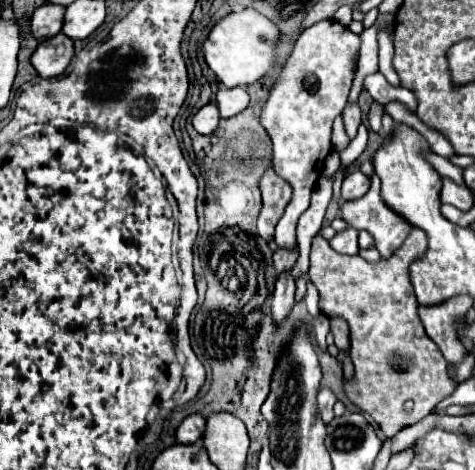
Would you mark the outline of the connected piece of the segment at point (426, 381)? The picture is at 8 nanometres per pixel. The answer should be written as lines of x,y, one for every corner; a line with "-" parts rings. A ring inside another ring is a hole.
412,229
402,247
390,259
382,259
380,263
367,262
360,255
340,255
330,247
330,243
322,235
316,235
312,241
308,277
320,291
320,309
328,317
344,317
350,325
350,357
354,361
356,373
352,381
344,381
346,395
354,405
366,411
380,425
386,437
396,435
406,425
418,423
436,407
438,401
452,395
458,387
456,381
448,377
448,362
437,345
428,337
418,317
418,301
412,293
412,283
408,277
412,261
420,259
420,255
424,255
424,249
428,249
428,235
424,233
424,229
-
394,359
400,359
404,369
394,369
-
406,399
412,399
416,403
412,413
406,413
402,407

